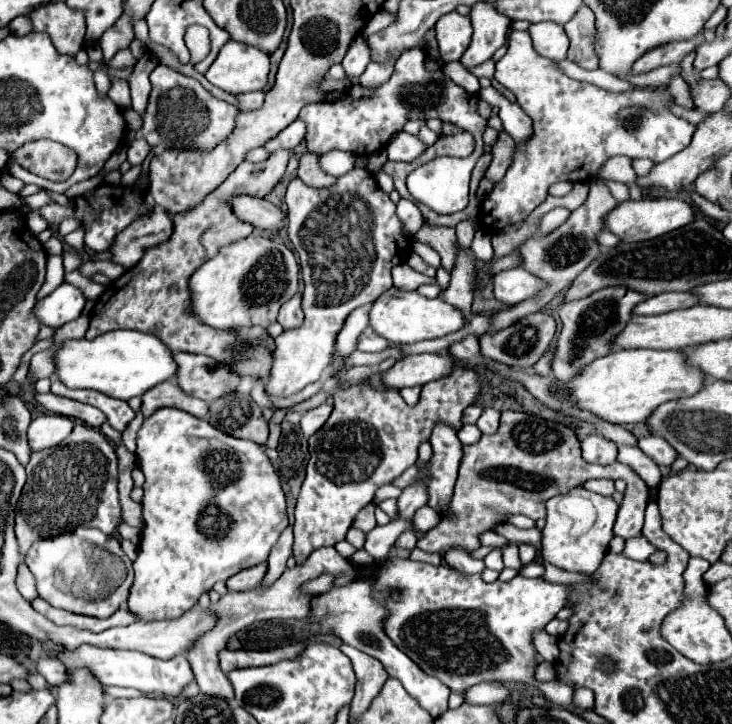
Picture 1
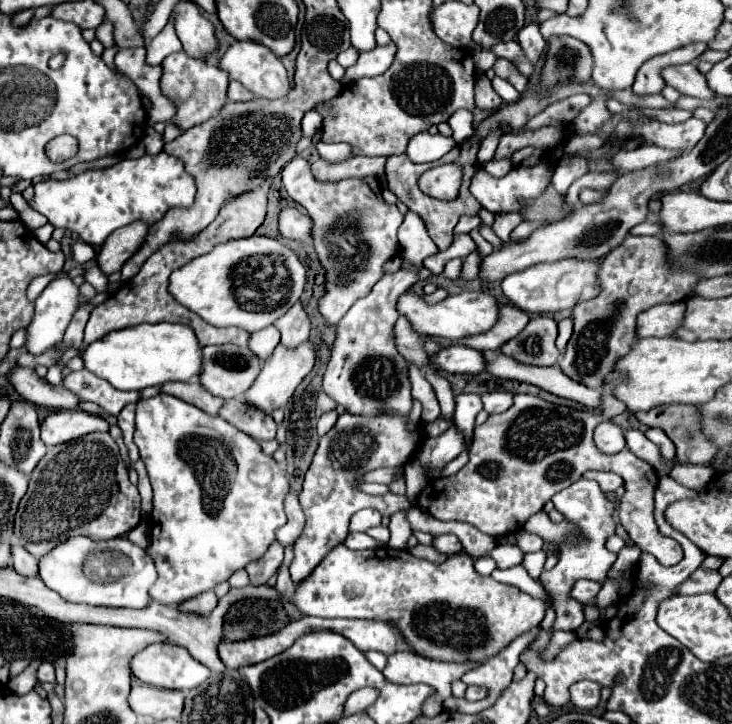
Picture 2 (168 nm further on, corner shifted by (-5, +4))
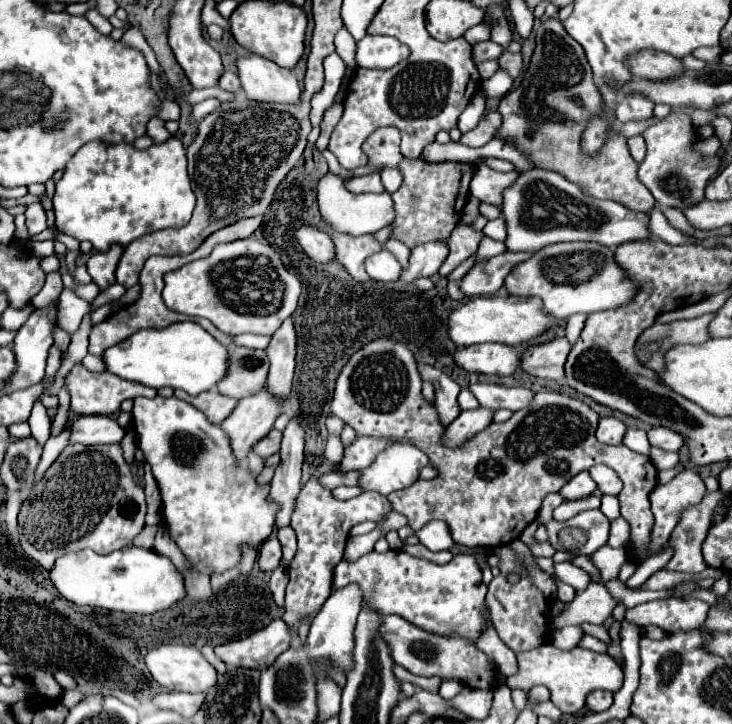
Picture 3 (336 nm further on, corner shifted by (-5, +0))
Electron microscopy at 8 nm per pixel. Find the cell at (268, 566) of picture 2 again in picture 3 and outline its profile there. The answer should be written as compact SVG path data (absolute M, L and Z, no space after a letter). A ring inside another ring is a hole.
M273 534L273 536L269 536L269 538L263 542L263 546L259 548L259 558L257 558L257 562L259 562L259 568L261 568L263 572L271 572L271 570L275 570L275 568L279 566L279 560L281 560L281 544L279 544L277 536Z

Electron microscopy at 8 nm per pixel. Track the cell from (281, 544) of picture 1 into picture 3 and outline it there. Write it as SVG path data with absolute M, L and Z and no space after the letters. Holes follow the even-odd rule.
M291 418L281 442L281 462L275 468L275 476L271 480L269 496L279 504L277 510L277 528L289 526L291 510L295 498L301 490L301 464L305 456L305 428L297 418Z

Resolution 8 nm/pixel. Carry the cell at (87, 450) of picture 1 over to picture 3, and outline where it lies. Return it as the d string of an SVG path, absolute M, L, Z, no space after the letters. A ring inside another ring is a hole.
M69 444L45 476L33 486L29 498L23 502L19 512L19 544L33 560L45 570L51 570L55 560L67 552L91 548L97 554L109 554L131 546L131 540L145 526L145 494L131 478L131 468L123 458L119 444L105 446L83 446Z

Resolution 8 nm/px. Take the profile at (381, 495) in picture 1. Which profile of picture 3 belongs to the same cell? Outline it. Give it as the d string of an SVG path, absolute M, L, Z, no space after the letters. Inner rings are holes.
M339 486L339 488L331 490L331 494L333 494L335 498L339 498L339 500L349 500L349 498L353 498L353 496L361 494L361 492L363 492L363 490L359 490L357 486Z

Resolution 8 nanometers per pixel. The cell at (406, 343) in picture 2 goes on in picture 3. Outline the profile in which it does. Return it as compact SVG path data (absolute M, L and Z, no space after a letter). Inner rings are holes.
M419 364L419 372L423 374L423 380L431 380L435 384L435 406L441 416L441 422L445 426L449 426L461 414L461 408L457 404L457 396L461 392L461 386L457 382L453 382L441 370L435 370L431 366Z

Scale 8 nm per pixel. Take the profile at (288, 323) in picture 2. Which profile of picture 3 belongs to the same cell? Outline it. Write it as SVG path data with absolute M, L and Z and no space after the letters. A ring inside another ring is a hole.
M287 318L281 328L271 336L271 342L265 352L271 362L267 390L269 394L287 402L295 372L295 328L291 318Z

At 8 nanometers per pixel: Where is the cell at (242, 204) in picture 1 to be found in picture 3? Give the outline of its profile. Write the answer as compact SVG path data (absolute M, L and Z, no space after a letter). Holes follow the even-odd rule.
M301 226L295 232L301 248L305 250L305 254L319 262L319 264L327 264L335 258L335 244L331 238L327 238L327 234L315 226Z

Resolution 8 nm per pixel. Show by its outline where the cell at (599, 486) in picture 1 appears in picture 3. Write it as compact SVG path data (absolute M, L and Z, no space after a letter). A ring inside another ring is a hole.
M597 464L597 466L591 466L589 472L591 472L591 478L597 482L597 488L599 488L603 494L617 496L617 494L621 492L623 482L621 482L619 476L615 474L615 470L611 470L609 466Z

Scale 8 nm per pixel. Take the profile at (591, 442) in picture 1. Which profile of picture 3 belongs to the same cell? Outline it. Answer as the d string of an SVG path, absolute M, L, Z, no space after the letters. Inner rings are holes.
M601 418L597 428L597 440L603 444L621 444L625 436L625 424L617 418Z

